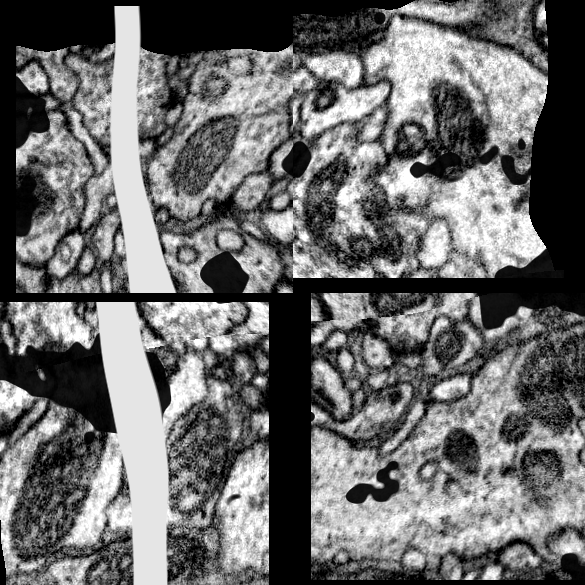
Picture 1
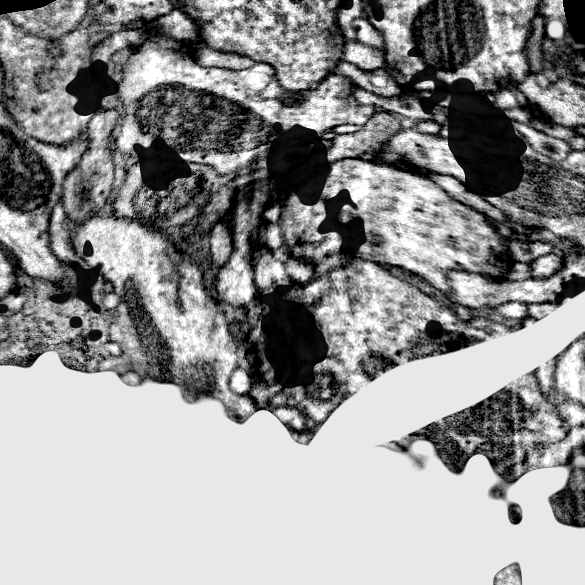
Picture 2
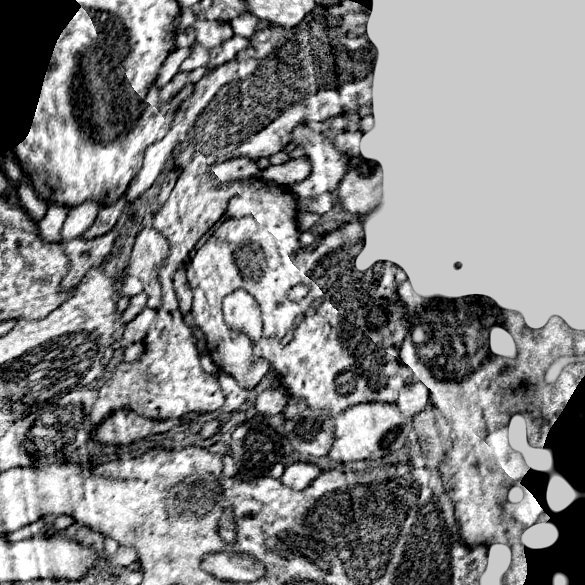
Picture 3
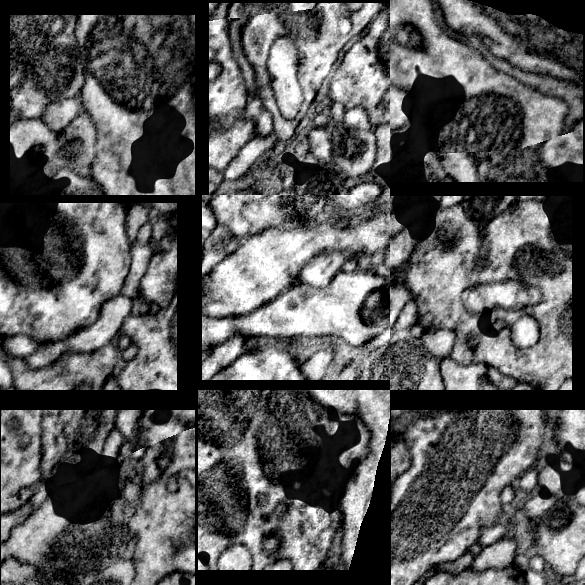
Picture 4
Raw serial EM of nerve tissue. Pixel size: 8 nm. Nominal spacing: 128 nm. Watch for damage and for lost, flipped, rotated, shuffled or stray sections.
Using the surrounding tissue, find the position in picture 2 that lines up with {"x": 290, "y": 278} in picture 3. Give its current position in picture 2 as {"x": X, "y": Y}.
{"x": 431, "y": 265}

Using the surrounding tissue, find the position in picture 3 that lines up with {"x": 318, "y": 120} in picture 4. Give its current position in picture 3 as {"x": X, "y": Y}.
{"x": 273, "y": 391}

